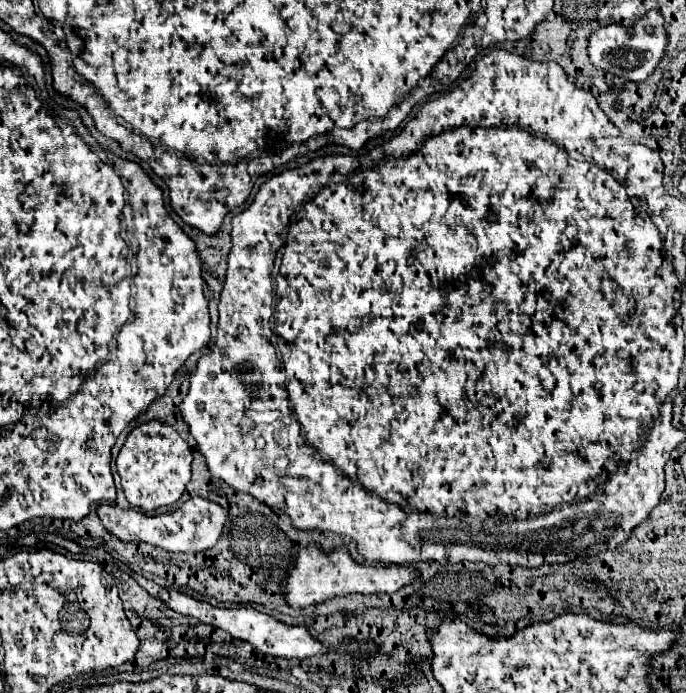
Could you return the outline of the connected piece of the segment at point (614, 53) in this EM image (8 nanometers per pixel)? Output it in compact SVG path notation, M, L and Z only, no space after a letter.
M649 10L639 22L633 24L633 36L625 26L611 24L591 34L587 46L591 64L595 68L631 82L645 82L649 74L653 74L657 64L663 60L665 48L667 48L667 32L663 26L663 16L657 10Z

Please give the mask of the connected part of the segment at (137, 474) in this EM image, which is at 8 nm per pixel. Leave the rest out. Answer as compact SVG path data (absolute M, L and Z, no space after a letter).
M151 420L131 430L115 464L129 504L141 510L155 510L171 506L181 498L191 480L191 462L191 450L177 430L169 424Z

